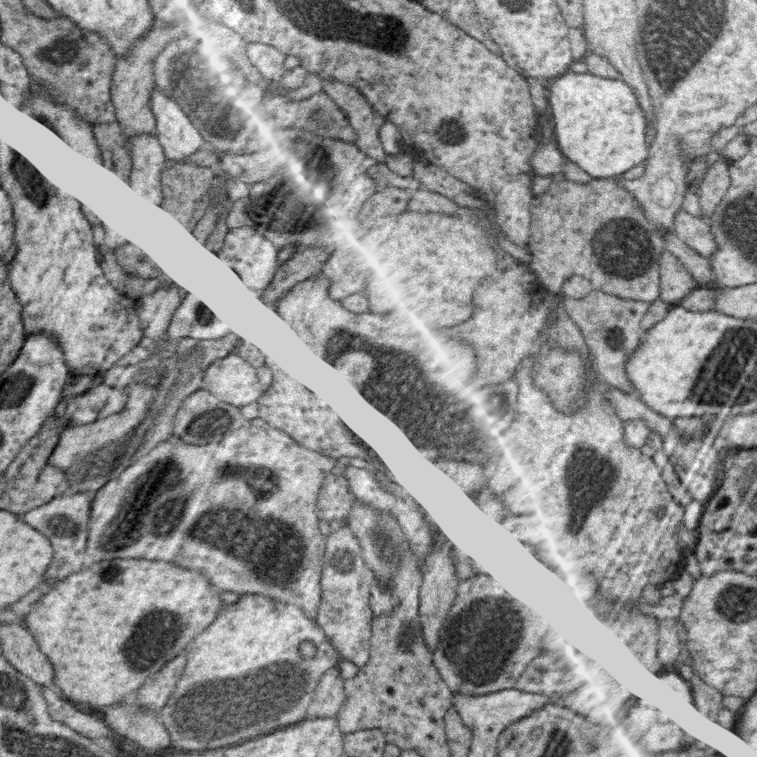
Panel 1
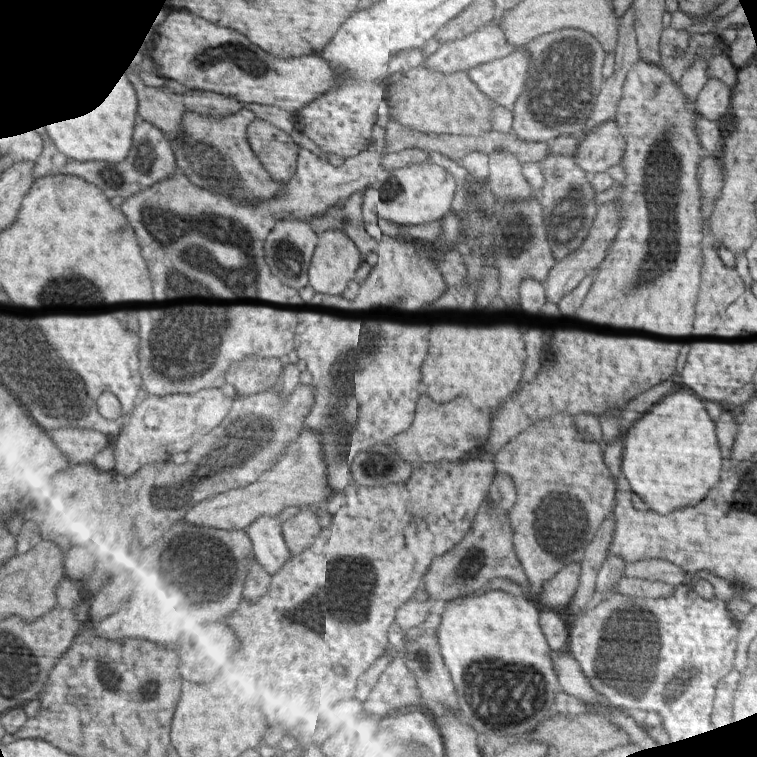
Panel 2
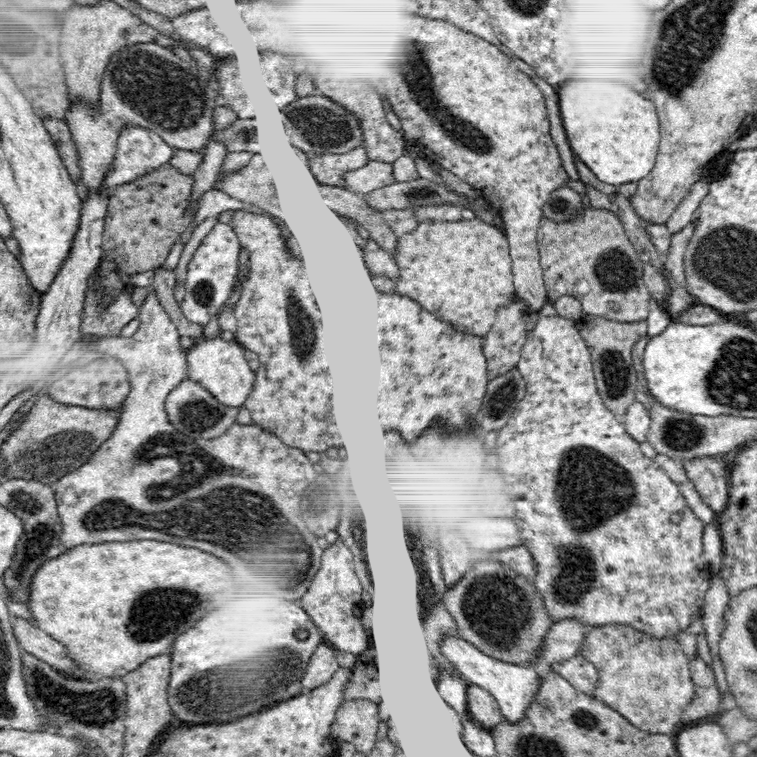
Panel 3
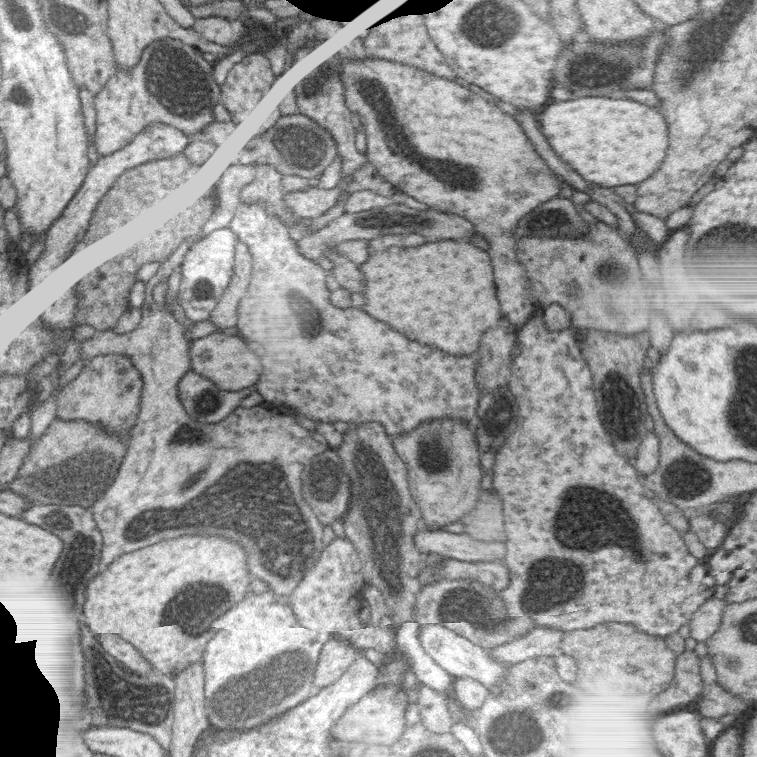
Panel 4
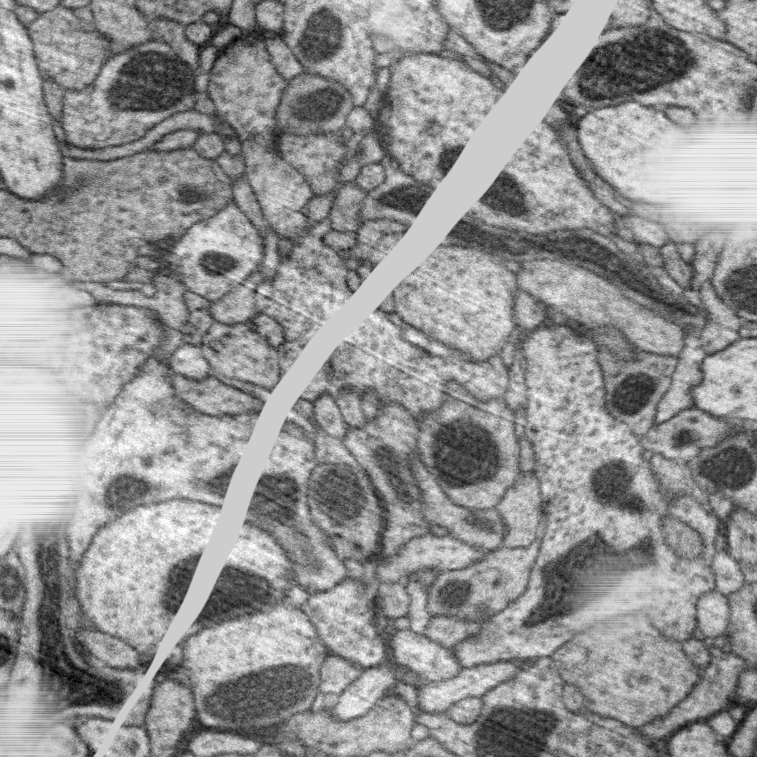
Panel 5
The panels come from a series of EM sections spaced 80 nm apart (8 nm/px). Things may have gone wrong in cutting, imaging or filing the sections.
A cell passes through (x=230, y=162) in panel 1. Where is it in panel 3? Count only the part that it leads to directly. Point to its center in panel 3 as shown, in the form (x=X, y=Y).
(x=255, y=184)

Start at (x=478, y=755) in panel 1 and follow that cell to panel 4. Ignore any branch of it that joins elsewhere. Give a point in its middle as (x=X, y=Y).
(x=463, y=658)

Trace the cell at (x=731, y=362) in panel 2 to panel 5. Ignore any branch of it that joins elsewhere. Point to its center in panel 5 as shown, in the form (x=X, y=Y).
(x=490, y=0)

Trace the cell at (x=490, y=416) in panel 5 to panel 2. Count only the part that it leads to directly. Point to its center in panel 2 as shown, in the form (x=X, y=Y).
(x=299, y=478)

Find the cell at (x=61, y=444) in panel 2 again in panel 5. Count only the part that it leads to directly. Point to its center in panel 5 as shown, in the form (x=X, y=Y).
(x=337, y=674)

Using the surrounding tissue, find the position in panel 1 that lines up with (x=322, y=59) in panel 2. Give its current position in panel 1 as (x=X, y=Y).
(x=38, y=322)

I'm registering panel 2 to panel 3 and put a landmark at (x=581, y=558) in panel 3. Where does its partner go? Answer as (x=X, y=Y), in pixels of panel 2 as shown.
(x=278, y=623)

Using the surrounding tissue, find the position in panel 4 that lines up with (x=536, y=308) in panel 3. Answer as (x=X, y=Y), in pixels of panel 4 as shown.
(x=525, y=322)

